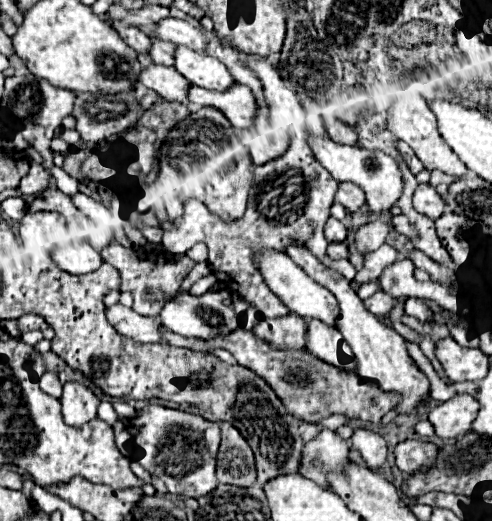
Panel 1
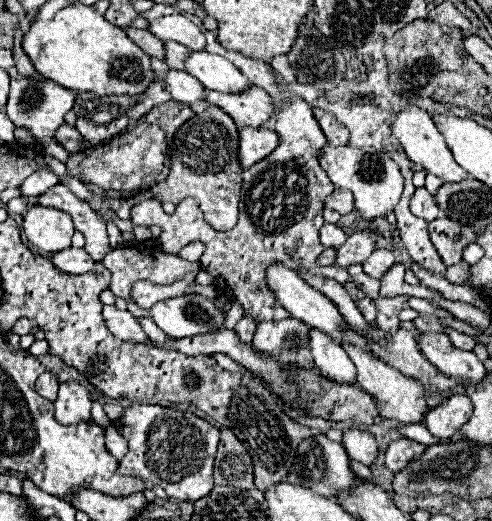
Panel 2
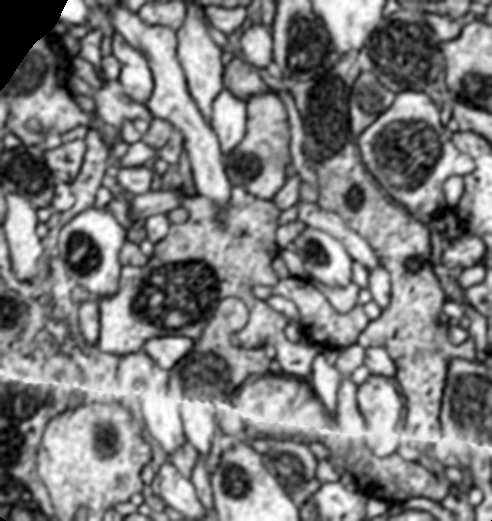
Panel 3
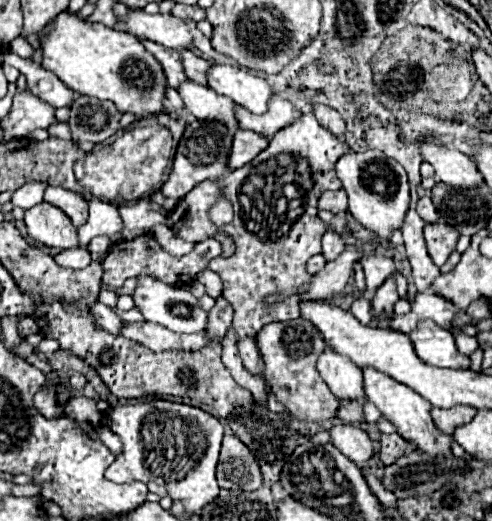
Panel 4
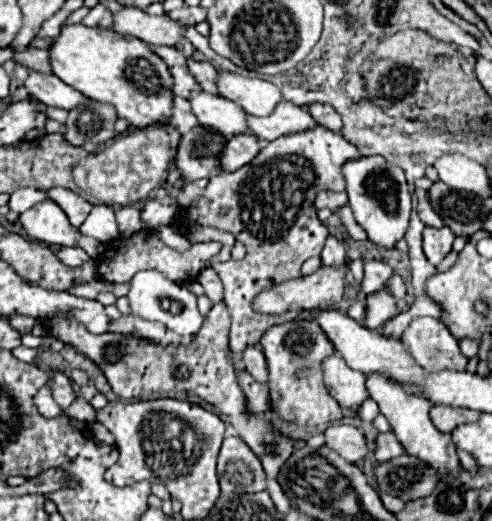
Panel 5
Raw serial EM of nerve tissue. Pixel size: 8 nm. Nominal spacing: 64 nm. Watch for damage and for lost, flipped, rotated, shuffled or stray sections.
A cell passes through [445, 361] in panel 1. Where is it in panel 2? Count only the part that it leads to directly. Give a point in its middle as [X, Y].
[457, 364]

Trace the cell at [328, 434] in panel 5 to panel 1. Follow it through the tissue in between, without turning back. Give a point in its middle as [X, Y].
[373, 447]

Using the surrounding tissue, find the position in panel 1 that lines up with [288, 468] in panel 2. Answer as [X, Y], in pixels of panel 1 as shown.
[293, 466]

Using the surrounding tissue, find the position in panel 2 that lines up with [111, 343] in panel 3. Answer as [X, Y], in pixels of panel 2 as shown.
[301, 118]

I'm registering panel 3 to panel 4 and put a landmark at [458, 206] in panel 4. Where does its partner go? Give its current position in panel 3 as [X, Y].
[35, 179]

